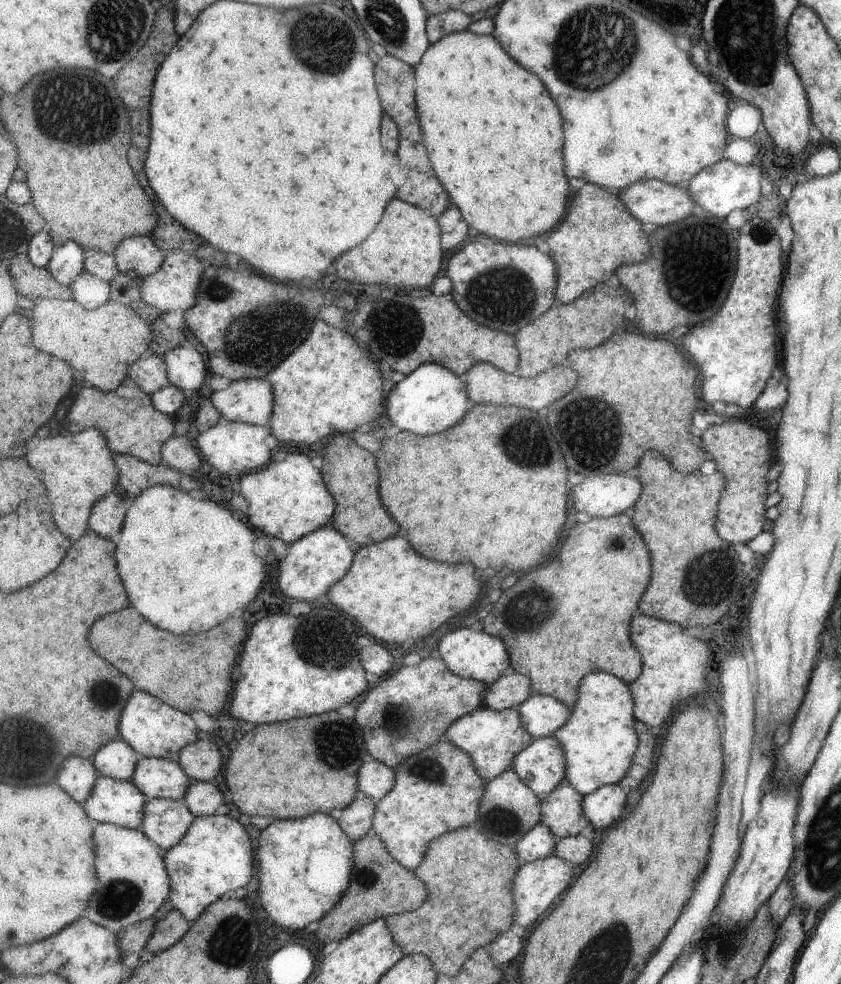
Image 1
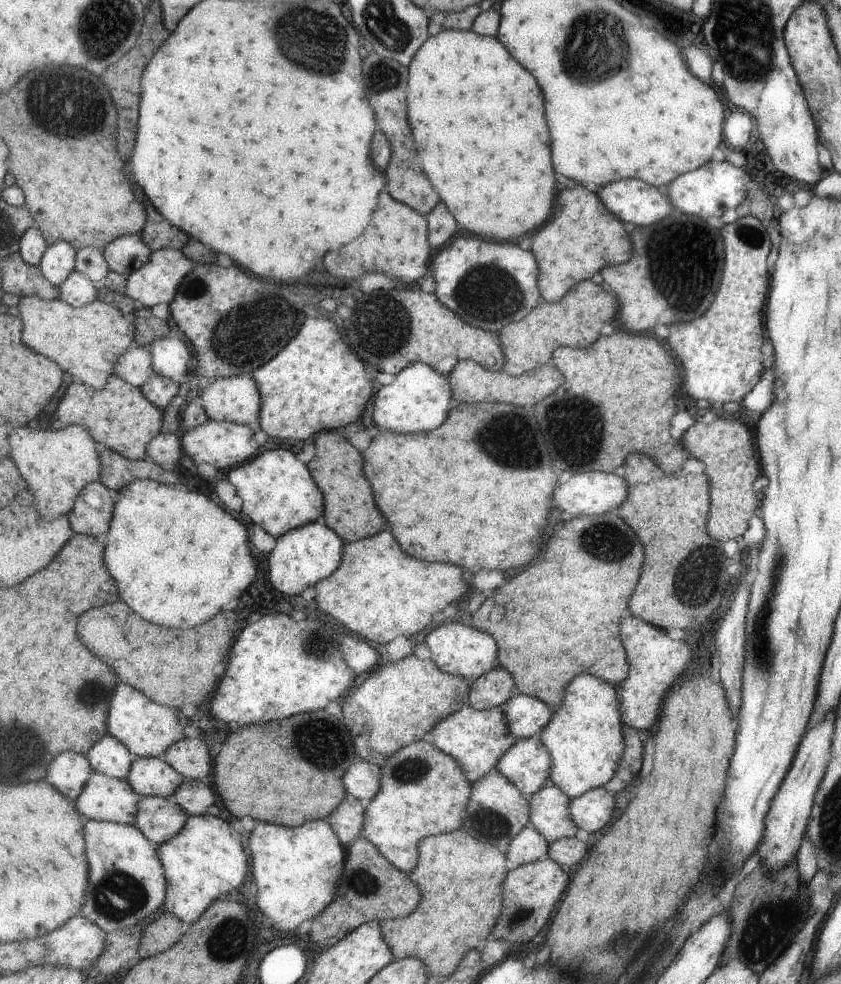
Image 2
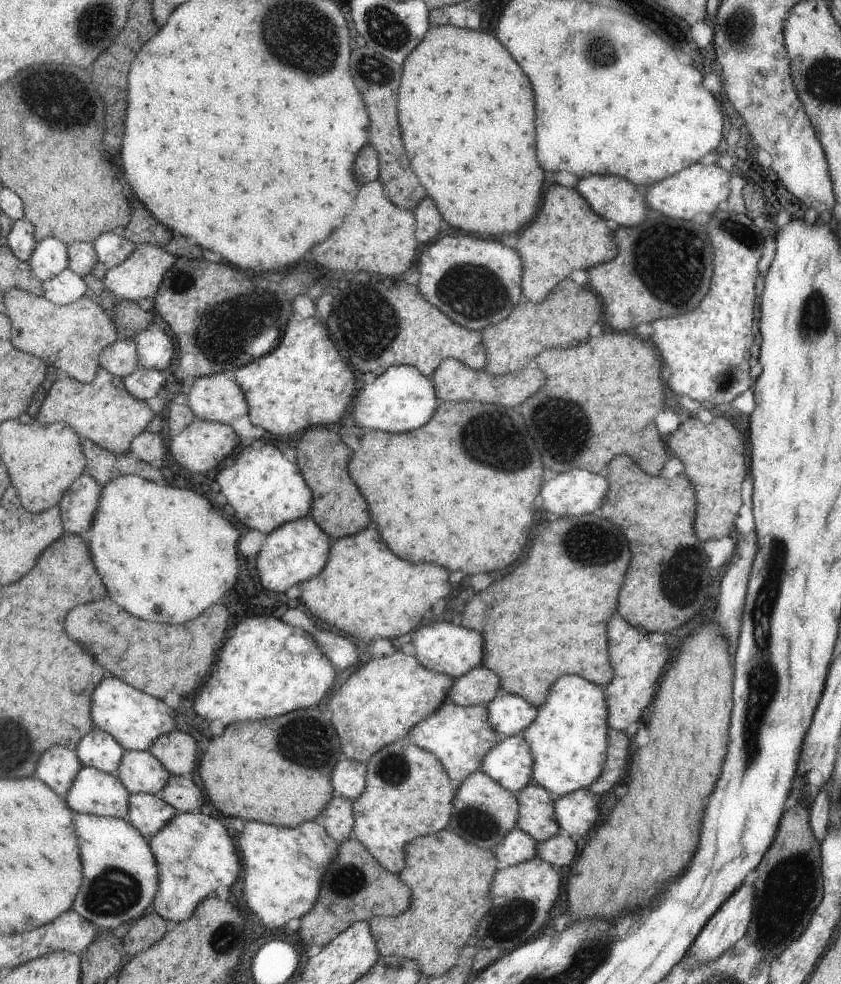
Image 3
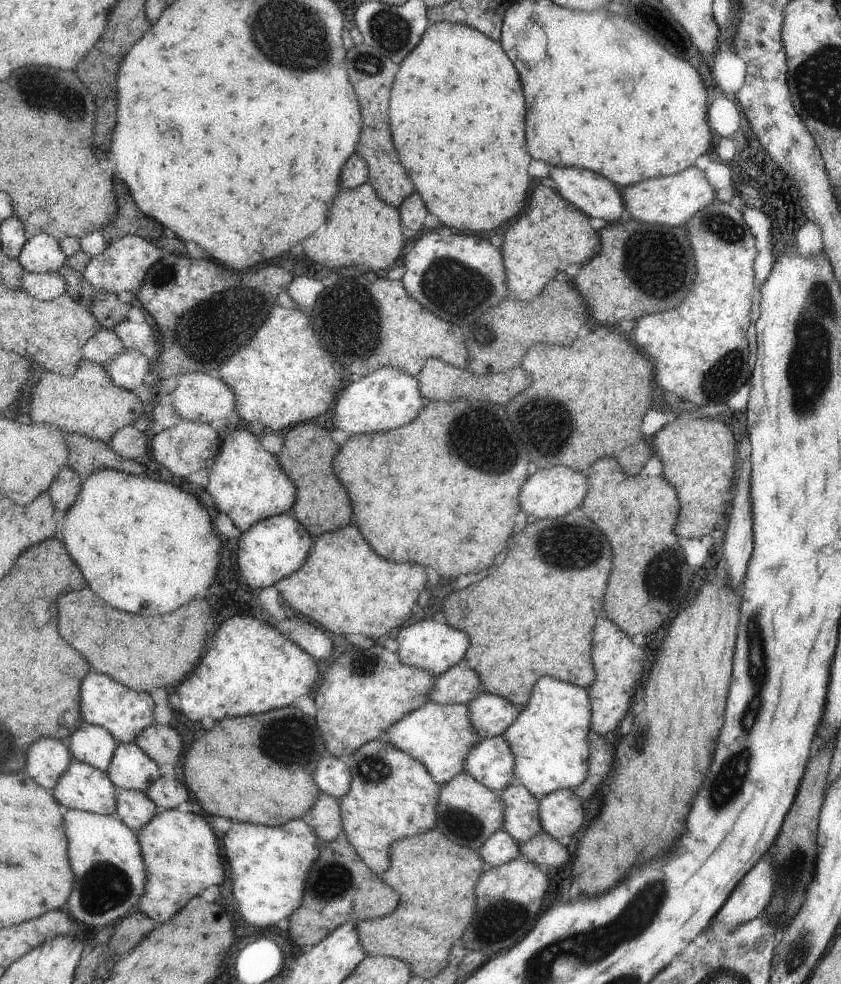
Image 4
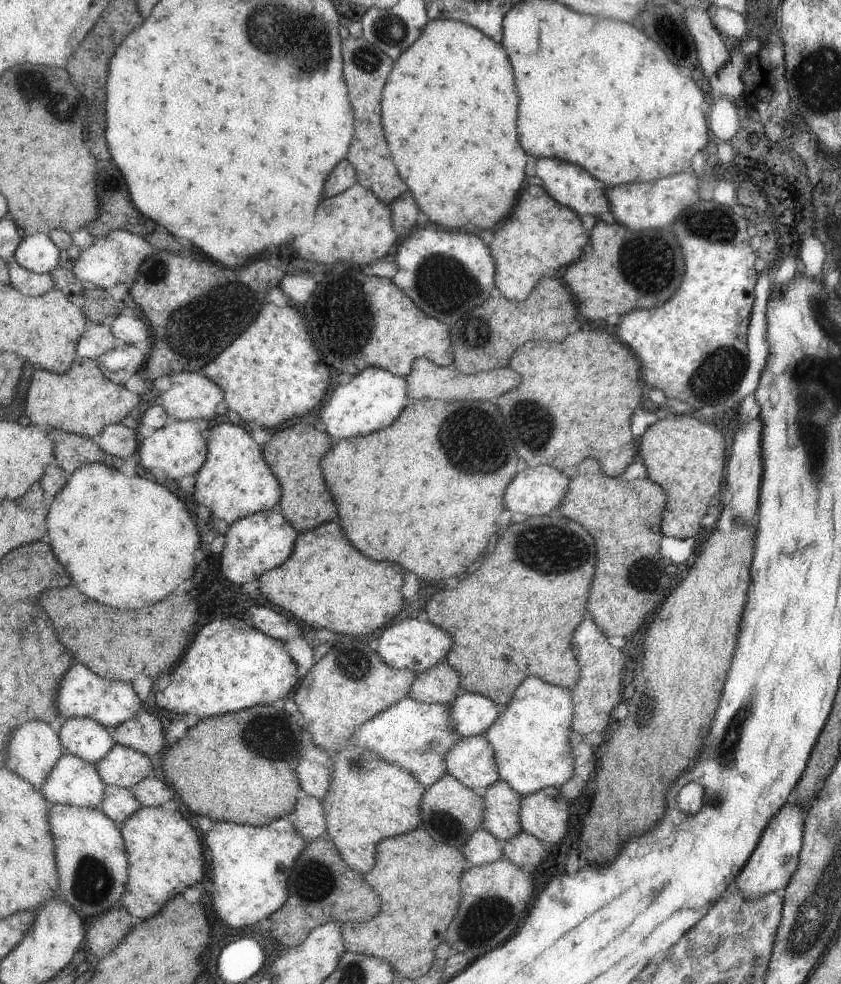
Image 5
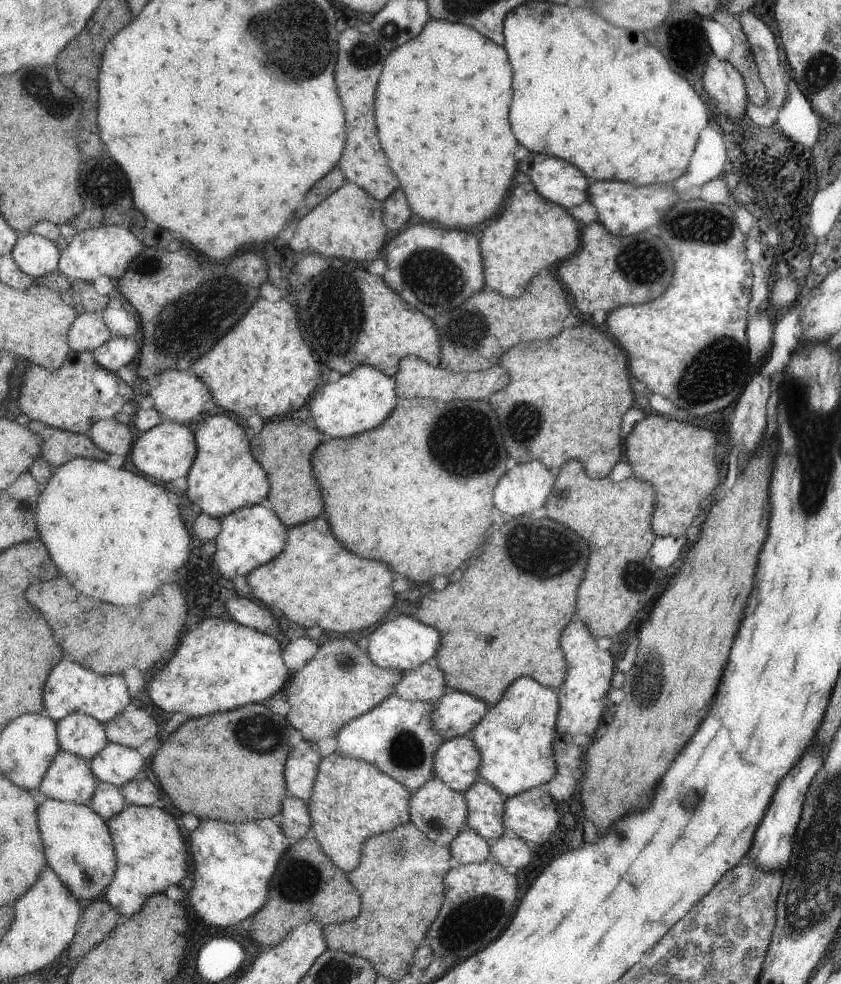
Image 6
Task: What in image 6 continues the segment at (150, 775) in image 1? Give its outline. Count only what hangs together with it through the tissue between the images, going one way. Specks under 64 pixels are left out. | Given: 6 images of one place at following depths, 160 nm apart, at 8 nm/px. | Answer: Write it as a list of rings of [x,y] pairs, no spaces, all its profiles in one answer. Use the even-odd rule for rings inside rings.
[[[110,742],[91,763],[93,772],[101,782],[121,788],[143,770],[145,758],[134,748]]]

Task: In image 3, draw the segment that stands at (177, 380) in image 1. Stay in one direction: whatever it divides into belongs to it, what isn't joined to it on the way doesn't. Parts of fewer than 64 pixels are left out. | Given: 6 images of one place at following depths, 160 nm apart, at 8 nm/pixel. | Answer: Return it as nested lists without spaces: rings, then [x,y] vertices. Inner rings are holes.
[[[154,325],[140,332],[134,339],[138,344],[141,367],[169,373],[169,366],[175,358],[173,338],[169,342],[169,336],[163,330],[155,330]]]

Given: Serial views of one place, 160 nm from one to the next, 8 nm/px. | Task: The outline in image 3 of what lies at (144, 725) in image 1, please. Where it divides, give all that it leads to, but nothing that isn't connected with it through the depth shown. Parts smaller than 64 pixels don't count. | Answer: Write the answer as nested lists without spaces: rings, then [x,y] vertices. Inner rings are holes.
[[[107,676],[96,688],[92,699],[94,723],[112,734],[126,751],[149,751],[160,736],[176,730],[179,710],[171,708],[163,699],[125,684],[119,678]]]

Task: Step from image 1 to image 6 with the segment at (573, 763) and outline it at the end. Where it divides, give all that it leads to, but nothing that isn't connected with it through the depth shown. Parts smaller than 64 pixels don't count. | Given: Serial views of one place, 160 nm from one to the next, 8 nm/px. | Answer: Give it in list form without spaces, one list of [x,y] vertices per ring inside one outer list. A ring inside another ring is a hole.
[[[523,676],[511,684],[501,698],[489,707],[485,716],[468,732],[481,756],[478,780],[487,781],[507,798],[540,784],[556,774],[553,740],[558,737],[556,720],[559,704],[557,692]]]

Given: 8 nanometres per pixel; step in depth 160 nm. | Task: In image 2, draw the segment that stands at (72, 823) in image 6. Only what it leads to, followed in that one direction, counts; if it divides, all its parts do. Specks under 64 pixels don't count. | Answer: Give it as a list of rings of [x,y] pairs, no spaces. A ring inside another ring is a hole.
[[[88,819],[84,829],[89,864],[93,868],[90,870],[93,888],[88,888],[89,896],[80,914],[110,933],[134,927],[149,914],[163,910],[168,878],[158,852],[159,846],[135,825]]]

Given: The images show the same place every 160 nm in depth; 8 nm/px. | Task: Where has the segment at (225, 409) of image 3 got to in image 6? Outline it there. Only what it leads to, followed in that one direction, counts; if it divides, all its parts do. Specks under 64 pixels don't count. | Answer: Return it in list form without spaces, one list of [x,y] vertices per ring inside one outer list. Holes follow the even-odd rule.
[[[167,369],[159,374],[157,386],[149,392],[154,399],[154,407],[169,421],[189,424],[191,420],[203,418],[203,406],[213,400],[208,384],[191,369]]]

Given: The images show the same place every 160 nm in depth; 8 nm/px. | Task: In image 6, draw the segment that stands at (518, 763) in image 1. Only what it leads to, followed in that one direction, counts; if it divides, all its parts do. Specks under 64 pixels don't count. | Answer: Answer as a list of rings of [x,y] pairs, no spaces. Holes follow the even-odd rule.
[[[468,734],[445,738],[434,756],[433,775],[463,794],[478,780],[481,756]]]

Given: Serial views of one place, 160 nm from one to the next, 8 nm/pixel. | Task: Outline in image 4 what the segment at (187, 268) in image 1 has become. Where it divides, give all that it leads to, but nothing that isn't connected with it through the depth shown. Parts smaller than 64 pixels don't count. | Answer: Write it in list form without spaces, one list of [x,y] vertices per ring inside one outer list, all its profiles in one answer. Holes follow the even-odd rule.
[[[127,235],[121,240],[111,242],[103,255],[92,257],[83,272],[83,276],[97,291],[121,294],[124,290],[137,294],[143,288],[148,272],[166,254],[165,250],[150,239],[141,235]]]

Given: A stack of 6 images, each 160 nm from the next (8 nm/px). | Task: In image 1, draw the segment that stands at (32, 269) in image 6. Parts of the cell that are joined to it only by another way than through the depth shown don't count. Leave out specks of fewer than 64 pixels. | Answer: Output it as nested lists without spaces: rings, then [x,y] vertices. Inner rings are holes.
[[[69,241],[58,247],[49,263],[48,269],[61,284],[72,286],[85,272],[85,263],[89,252],[77,241]]]

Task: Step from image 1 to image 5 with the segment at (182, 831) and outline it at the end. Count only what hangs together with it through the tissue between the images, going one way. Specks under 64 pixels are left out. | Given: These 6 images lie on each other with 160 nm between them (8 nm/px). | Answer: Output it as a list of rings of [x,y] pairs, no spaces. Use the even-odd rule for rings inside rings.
[[[108,785],[101,810],[118,824],[124,823],[143,807],[133,789]]]

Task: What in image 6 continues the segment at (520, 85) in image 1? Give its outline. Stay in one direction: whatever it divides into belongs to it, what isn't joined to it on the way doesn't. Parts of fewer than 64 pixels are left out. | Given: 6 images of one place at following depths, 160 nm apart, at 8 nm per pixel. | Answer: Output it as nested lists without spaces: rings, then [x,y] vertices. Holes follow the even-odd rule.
[[[430,18],[413,38],[389,51],[376,94],[377,122],[381,128],[380,141],[389,157],[392,172],[397,174],[397,178],[401,180],[401,188],[407,196],[410,211],[417,214],[419,218],[423,218],[427,222],[437,222],[442,227],[467,230],[467,226],[479,225],[479,222],[487,221],[487,218],[491,218],[499,210],[503,196],[509,190],[511,178],[515,174],[515,164],[517,164],[513,158],[517,142],[513,138],[513,132],[511,132],[509,120],[507,120],[507,108],[509,108],[509,98],[511,98],[509,76],[511,76],[511,65],[505,56],[503,46],[495,44],[469,25]]]

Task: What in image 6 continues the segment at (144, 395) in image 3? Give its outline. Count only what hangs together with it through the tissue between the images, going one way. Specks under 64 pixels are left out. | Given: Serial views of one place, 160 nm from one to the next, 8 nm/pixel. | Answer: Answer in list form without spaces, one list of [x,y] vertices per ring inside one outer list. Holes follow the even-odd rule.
[[[116,337],[94,350],[94,355],[99,364],[117,372],[121,366],[133,362],[141,349],[141,344],[132,338]]]

